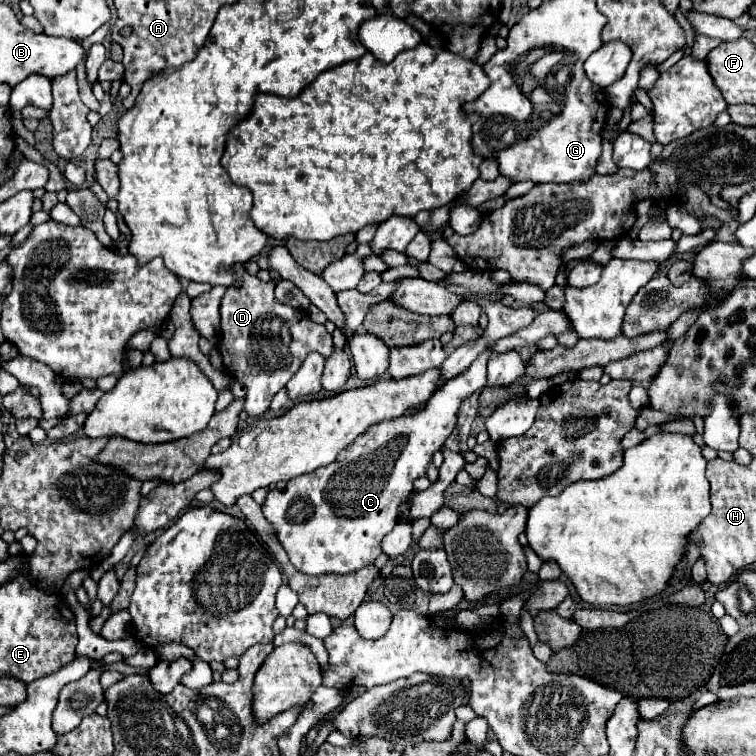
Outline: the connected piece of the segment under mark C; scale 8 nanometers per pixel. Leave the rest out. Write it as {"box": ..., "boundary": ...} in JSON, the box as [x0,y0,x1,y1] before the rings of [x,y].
{"box":[262,353,486,575],"boundary":[[[482,353],[482,357],[478,357],[464,373],[446,381],[446,385],[442,385],[438,393],[430,397],[424,409],[412,415],[402,415],[398,419],[370,425],[366,433],[358,435],[354,443],[350,443],[346,449],[342,449],[342,453],[338,453],[336,461],[316,469],[314,473],[290,479],[284,489],[272,489],[268,493],[266,501],[262,503],[262,513],[268,519],[268,523],[274,527],[274,533],[282,543],[284,551],[288,553],[290,563],[300,573],[344,575],[368,567],[376,561],[376,557],[382,553],[380,543],[384,535],[388,535],[400,521],[400,507],[414,491],[414,481],[426,477],[426,471],[432,465],[432,455],[442,449],[444,441],[454,431],[458,407],[466,397],[470,397],[474,391],[480,391],[486,385],[484,373],[486,373],[486,353]]]}

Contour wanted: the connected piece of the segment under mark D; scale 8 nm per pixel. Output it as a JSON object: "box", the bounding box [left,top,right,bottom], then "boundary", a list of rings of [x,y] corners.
{"box":[218,265,332,417],"boundary":[[[234,265],[232,269],[240,285],[230,285],[222,297],[222,337],[218,351],[226,371],[246,389],[244,411],[250,417],[260,417],[270,409],[272,397],[286,387],[310,351],[318,351],[324,357],[330,355],[332,335],[324,325],[314,323],[306,311],[278,303],[274,297],[274,281],[260,281],[244,265]]]}

